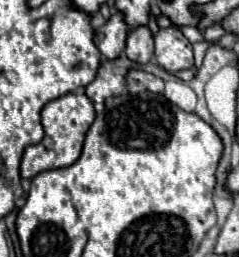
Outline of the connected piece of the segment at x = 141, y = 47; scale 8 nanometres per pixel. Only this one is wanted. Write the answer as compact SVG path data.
M139 25L129 31L125 53L135 63L147 63L153 57L153 35L147 25Z

